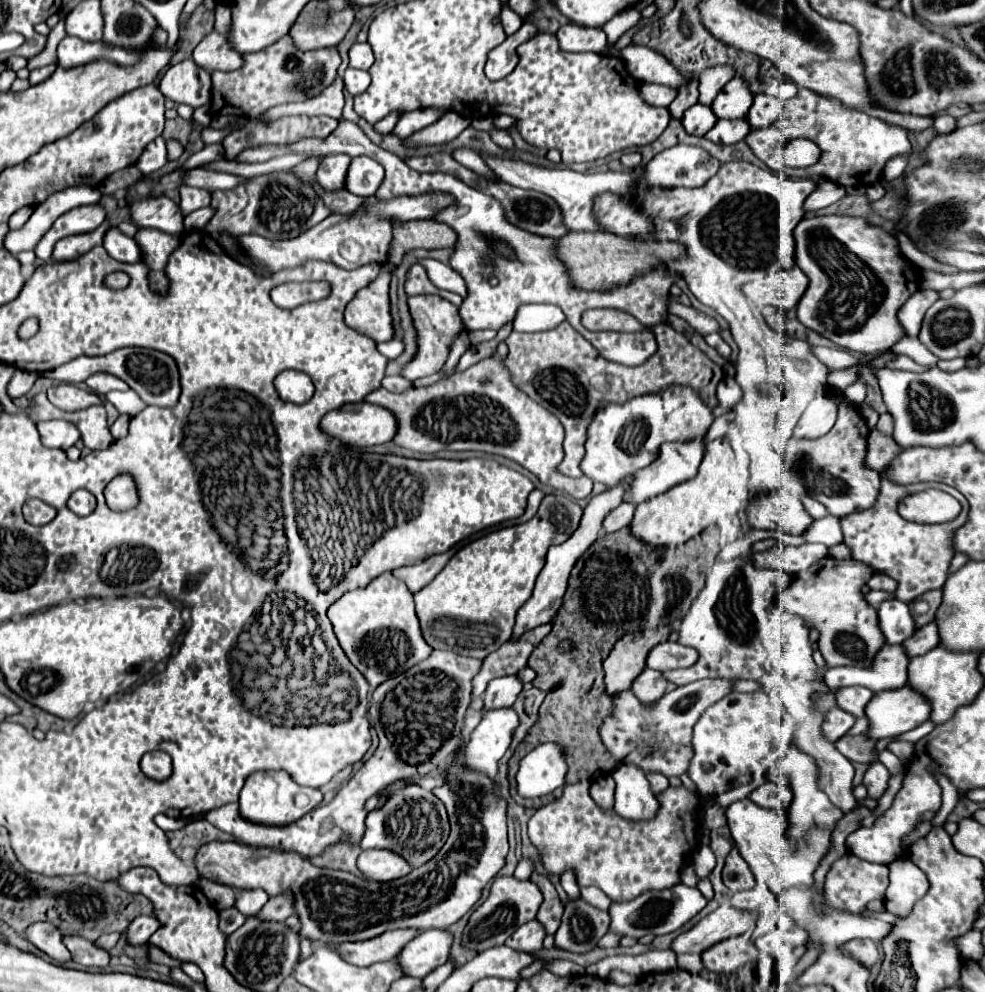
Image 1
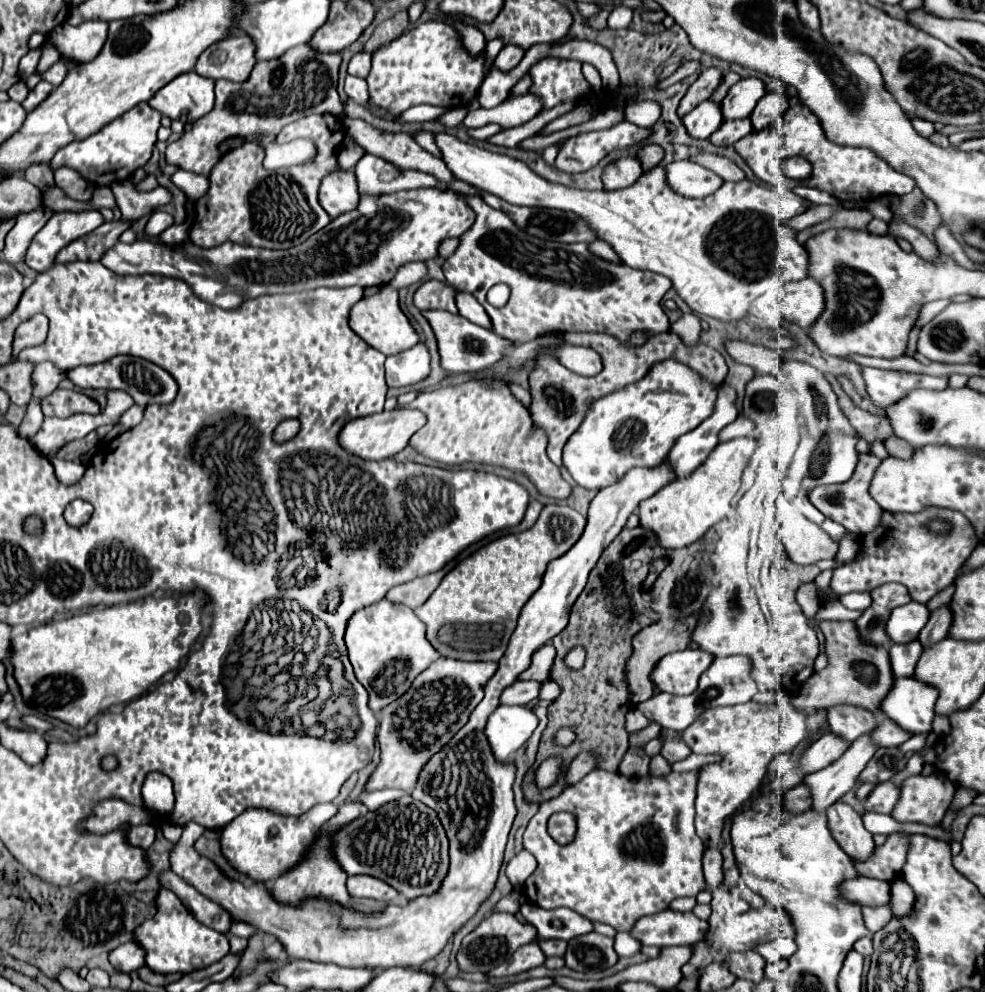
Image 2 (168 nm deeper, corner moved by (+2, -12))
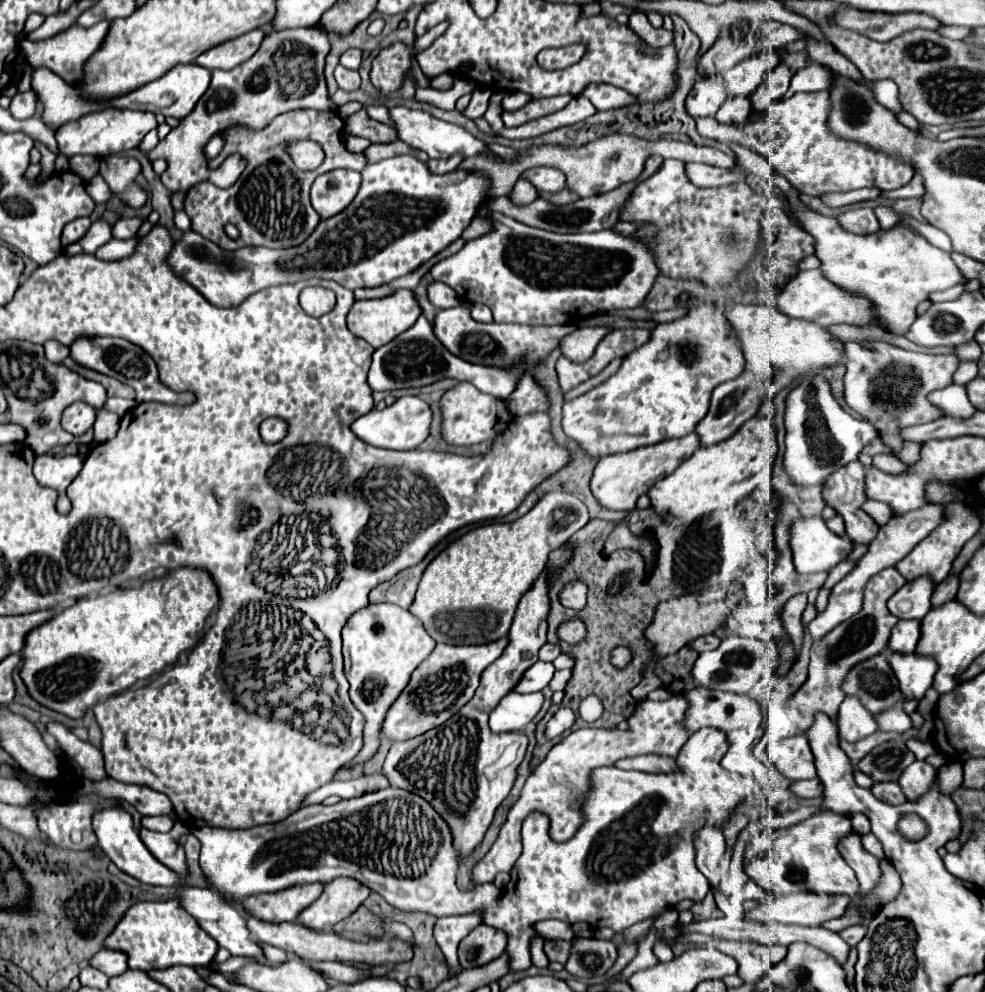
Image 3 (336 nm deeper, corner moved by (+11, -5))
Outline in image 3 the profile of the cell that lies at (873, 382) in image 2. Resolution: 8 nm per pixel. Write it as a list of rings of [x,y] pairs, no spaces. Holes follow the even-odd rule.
[[[884,342],[874,344],[844,344],[846,350],[846,376],[844,376],[844,396],[852,410],[862,414],[866,420],[872,420],[880,428],[884,444],[898,452],[900,428],[924,424],[940,418],[940,412],[928,404],[928,392],[936,388],[946,388],[952,384],[952,374],[958,368],[958,358],[954,354],[934,356],[922,352],[908,352]]]

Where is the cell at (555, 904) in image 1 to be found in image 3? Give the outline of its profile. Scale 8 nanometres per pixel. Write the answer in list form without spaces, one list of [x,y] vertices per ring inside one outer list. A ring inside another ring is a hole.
[[[573,938],[571,940],[545,939],[544,952],[546,952],[548,960],[565,964],[568,960],[568,952],[572,948],[572,940]]]

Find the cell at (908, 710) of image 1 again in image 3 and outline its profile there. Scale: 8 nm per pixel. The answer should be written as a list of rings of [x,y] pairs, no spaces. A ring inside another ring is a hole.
[[[892,654],[890,666],[900,682],[900,692],[904,700],[922,700],[926,690],[932,686],[936,662],[928,656]]]

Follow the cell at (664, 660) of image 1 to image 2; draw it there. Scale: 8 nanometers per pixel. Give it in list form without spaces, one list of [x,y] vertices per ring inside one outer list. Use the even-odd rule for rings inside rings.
[[[689,647],[665,655],[653,669],[653,683],[673,695],[691,695],[697,689],[701,673],[711,665],[713,655],[707,651]]]

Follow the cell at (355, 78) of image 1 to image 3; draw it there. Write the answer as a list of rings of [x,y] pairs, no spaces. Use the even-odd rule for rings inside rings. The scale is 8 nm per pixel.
[[[338,66],[334,76],[336,76],[336,82],[342,90],[358,90],[358,86],[360,86],[360,74],[356,70],[348,70],[344,66]]]

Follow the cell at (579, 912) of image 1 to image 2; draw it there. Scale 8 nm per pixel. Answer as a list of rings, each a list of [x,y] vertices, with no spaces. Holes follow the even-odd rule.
[[[593,931],[569,941],[565,965],[573,971],[591,973],[591,971],[603,971],[613,967],[617,959],[619,957],[613,949],[613,939]]]

